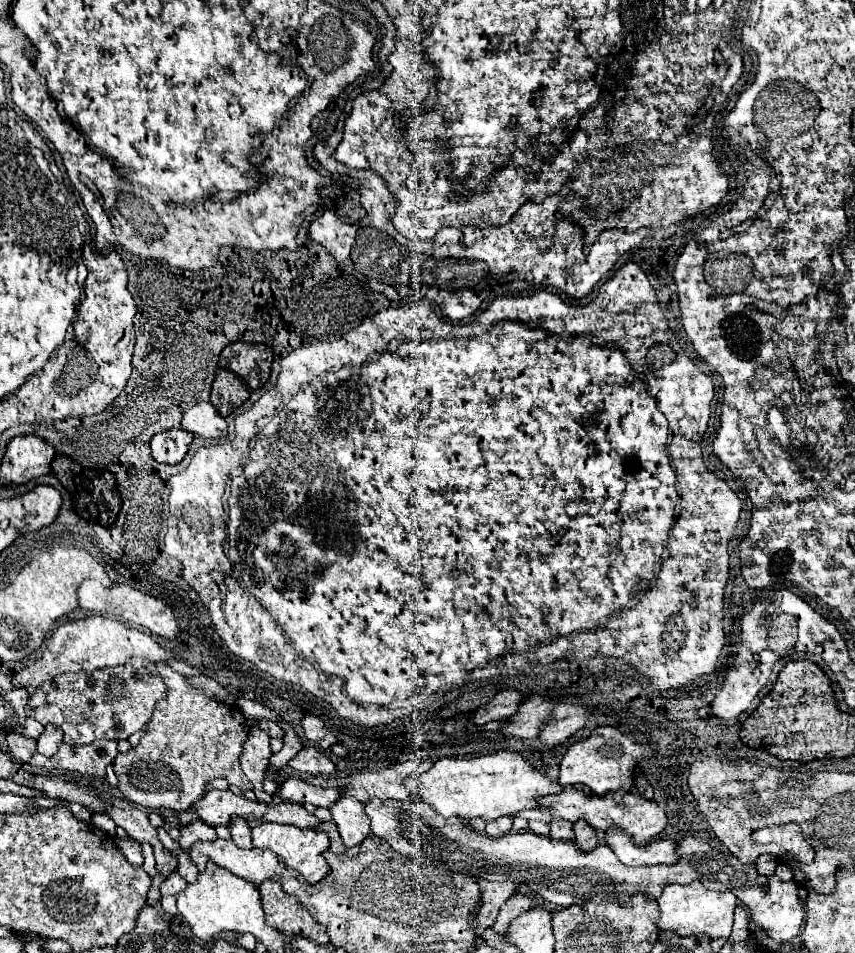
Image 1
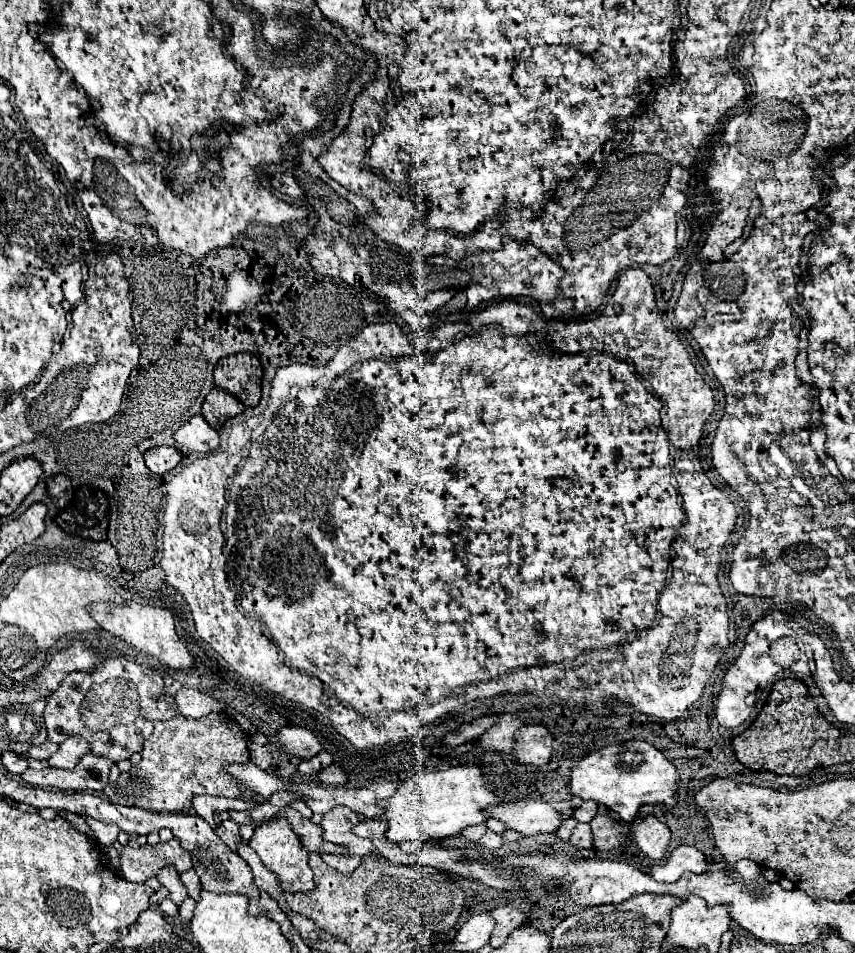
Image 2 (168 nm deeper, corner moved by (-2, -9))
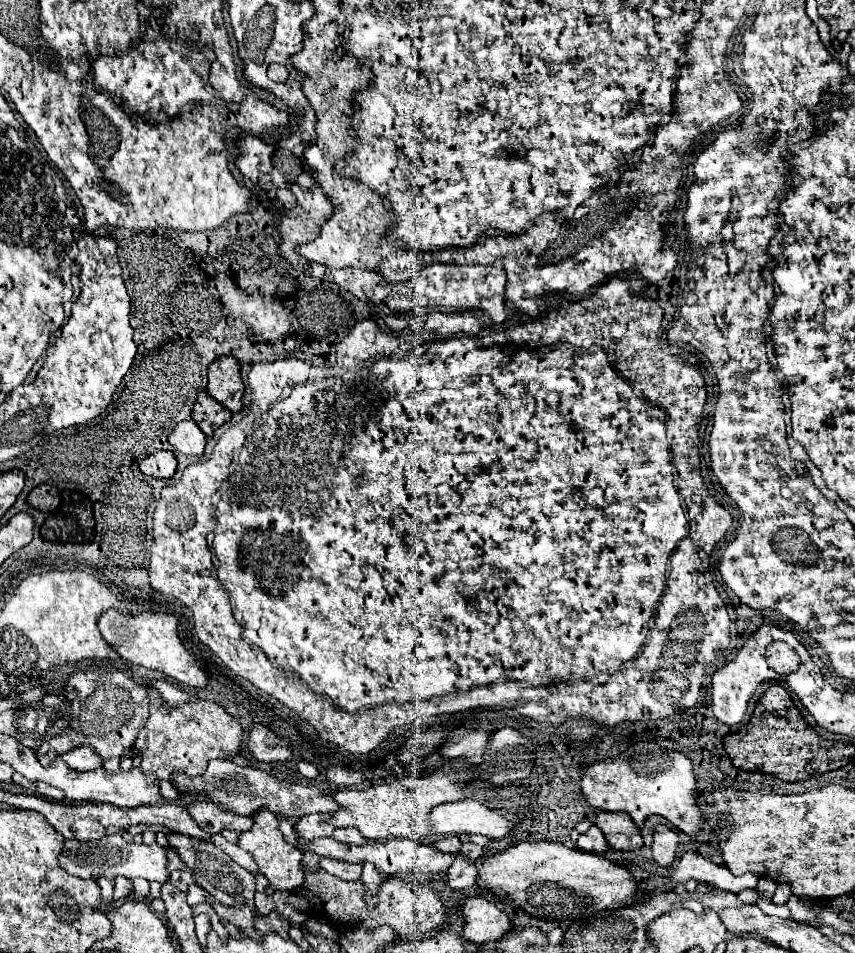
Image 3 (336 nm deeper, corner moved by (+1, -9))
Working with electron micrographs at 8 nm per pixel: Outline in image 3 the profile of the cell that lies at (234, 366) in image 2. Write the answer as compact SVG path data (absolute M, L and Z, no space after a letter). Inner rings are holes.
M219 357L209 367L207 393L233 413L237 413L243 407L243 381L239 369L241 367L235 357Z

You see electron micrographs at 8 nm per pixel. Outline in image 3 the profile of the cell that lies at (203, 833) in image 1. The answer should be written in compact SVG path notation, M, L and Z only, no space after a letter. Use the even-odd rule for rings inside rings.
M121 833L115 835L105 835L99 841L65 841L61 853L59 853L59 867L67 871L69 875L81 877L81 879L115 879L117 875L125 879L137 879L143 877L149 883L167 881L167 849L159 847L157 843L153 845L143 845L143 843L127 843Z

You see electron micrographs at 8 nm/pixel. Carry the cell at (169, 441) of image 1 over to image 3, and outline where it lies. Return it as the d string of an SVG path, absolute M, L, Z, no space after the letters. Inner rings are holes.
M157 451L149 457L145 457L139 465L143 475L155 477L155 479L171 479L177 469L177 459L171 451Z

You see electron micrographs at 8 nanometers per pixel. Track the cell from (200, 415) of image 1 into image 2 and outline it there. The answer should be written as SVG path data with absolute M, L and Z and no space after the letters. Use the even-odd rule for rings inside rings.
M194 415L186 425L174 433L176 445L180 449L192 451L216 451L220 445L220 435L214 431L202 415Z

